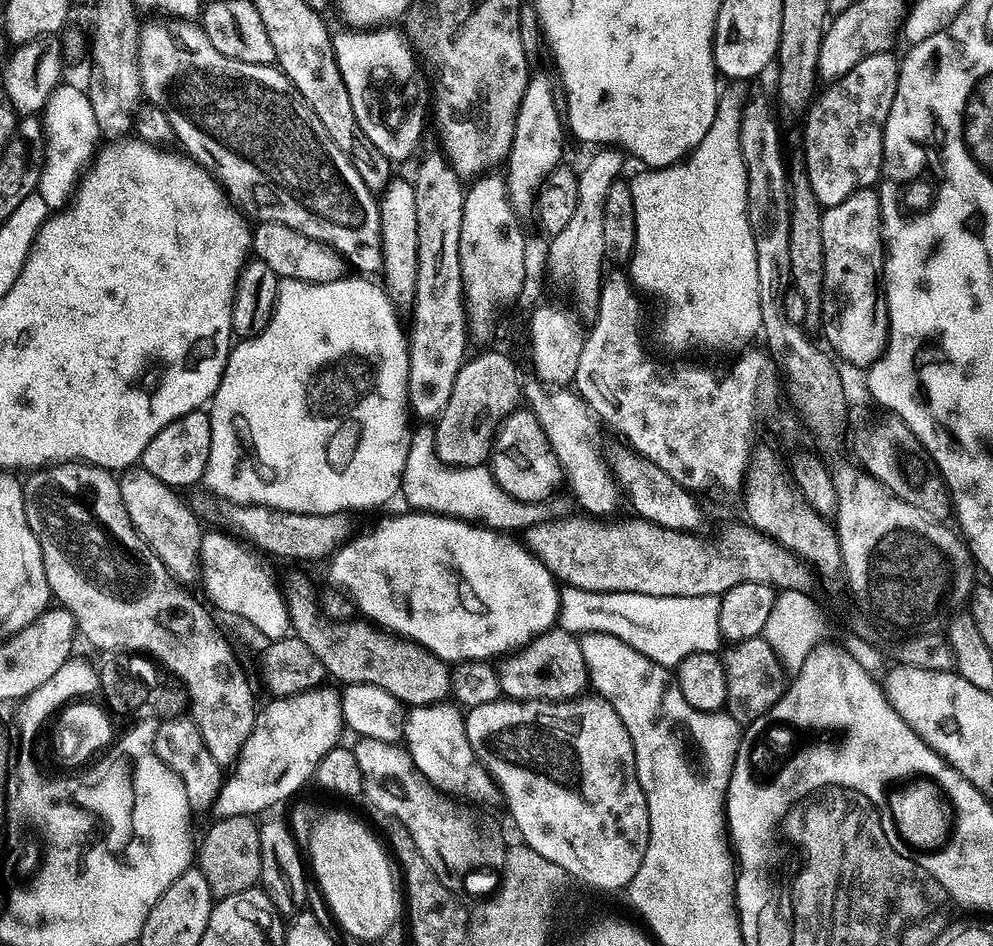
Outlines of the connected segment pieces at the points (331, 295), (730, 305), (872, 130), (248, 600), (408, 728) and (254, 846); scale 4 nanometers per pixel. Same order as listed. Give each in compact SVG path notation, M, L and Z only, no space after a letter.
M343 278L338 281L322 282L321 284L309 284L306 281L296 281L289 279L280 280L280 289L276 291L276 309L272 312L270 322L266 330L262 330L257 336L244 338L233 347L228 354L228 361L224 367L224 374L220 377L218 390L210 401L210 411L208 412L210 420L210 454L209 461L206 462L206 468L202 479L203 486L209 488L207 491L213 497L221 496L232 506L255 506L258 508L277 508L283 512L348 512L350 508L376 508L379 504L384 504L392 495L400 492L400 479L402 470L406 466L406 454L408 453L408 441L410 439L410 427L408 428L408 416L410 417L410 405L408 403L408 340L406 332L400 329L400 320L398 309L390 302L390 298L384 292L379 283L376 284L372 278L358 278L362 280L350 280Z
M728 82L723 85L720 101L714 114L714 122L710 122L710 130L706 130L706 138L694 149L688 157L679 164L669 168L648 168L640 170L636 177L630 180L633 194L634 216L636 218L636 245L633 248L630 261L630 279L645 297L653 296L664 303L664 317L660 320L660 344L668 352L688 352L697 348L700 352L736 352L744 348L752 339L757 339L762 322L762 310L758 306L758 254L754 254L754 234L750 230L748 217L748 170L740 145L740 123L744 118L745 85L740 82Z
M891 51L875 52L866 58L862 58L862 62L858 62L854 65L844 76L840 76L837 80L831 81L831 83L825 87L828 89L826 89L825 92L823 89L823 91L813 99L806 113L806 119L808 119L808 121L804 124L804 157L802 157L802 163L804 169L808 172L810 186L818 198L818 202L825 209L838 206L840 202L846 198L850 198L856 191L871 189L882 175L884 166L884 127L886 126L886 118L890 114L890 106L894 106L894 94L898 90L898 78L900 77L900 60L897 59L897 57L892 57L892 55L893 53Z
M205 531L201 538L201 550L199 554L198 580L204 583L203 595L210 601L213 609L221 608L224 612L229 612L232 616L241 616L248 624L253 624L265 637L265 641L280 640L289 635L288 605L285 603L285 596L282 593L278 582L272 578L271 574L264 569L264 564L255 556L255 551L250 552L239 544L241 541L235 535L227 536L224 532Z
M452 702L409 707L404 718L403 747L407 748L419 772L441 792L465 801L473 800L468 801L473 805L499 805L502 800L500 788L474 754L467 738L464 717L465 713Z
M251 815L213 819L208 833L198 840L198 867L210 886L213 897L242 894L242 890L257 887L260 878L260 824Z

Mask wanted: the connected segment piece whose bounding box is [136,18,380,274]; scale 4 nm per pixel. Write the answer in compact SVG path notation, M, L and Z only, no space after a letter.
M176 18L156 19L160 20L152 20L148 25L145 23L139 29L136 64L140 71L140 82L147 103L156 104L164 111L166 118L170 118L172 135L177 141L180 139L181 146L179 145L179 147L197 164L201 164L221 184L221 187L226 189L229 197L241 196L242 199L249 200L256 207L261 221L284 223L305 235L309 240L328 244L333 250L343 254L353 269L356 267L362 271L359 273L379 273L380 206L377 197L366 186L366 182L362 182L362 178L358 174L358 170L354 170L350 158L346 154L342 154L342 150L338 150L338 146L330 138L330 134L326 134L326 126L322 126L322 122L318 122L318 114L314 114L314 110L304 101L302 94L296 92L290 78L286 78L284 72L271 64L247 64L238 62L234 58L226 58L226 54L218 54L218 50L214 50L210 38L206 38L203 27L199 23Z

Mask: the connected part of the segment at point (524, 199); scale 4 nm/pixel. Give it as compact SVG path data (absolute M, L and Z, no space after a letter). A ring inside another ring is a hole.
M533 75L531 79L528 81L528 85L526 86L526 90L524 91L524 97L522 98L522 102L520 103L520 109L518 110L518 118L516 119L516 129L514 130L514 142L512 143L512 149L510 150L510 154L508 155L508 159L506 161L506 169L508 168L508 172L506 171L506 183L508 186L508 197L510 198L510 202L512 203L512 207L517 210L523 210L523 208L531 209L533 205L535 205L538 193L540 188L544 185L544 180L547 179L548 175L554 171L555 168L561 167L562 161L560 160L564 156L564 132L566 136L566 128L562 123L562 112L556 109L556 100L552 97L552 84L547 80L544 76L536 76Z

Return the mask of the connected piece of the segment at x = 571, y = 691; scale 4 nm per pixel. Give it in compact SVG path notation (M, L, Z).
M559 626L533 637L523 647L505 655L499 663L500 691L509 700L571 699L590 684L579 639Z

